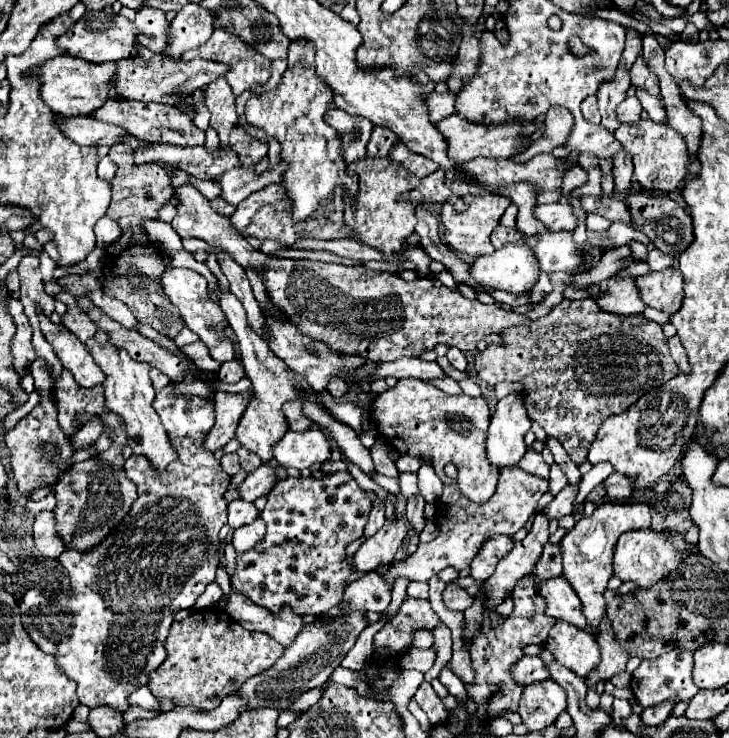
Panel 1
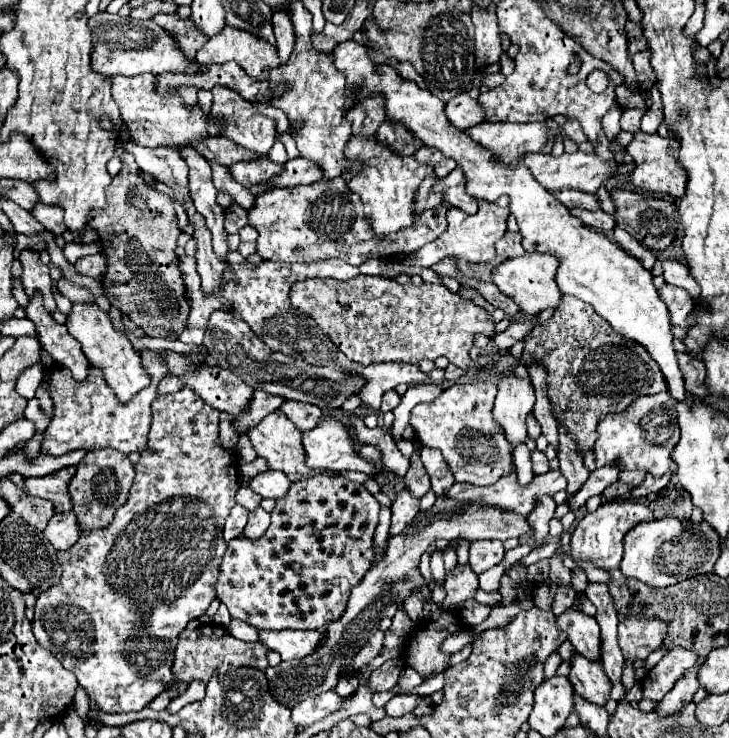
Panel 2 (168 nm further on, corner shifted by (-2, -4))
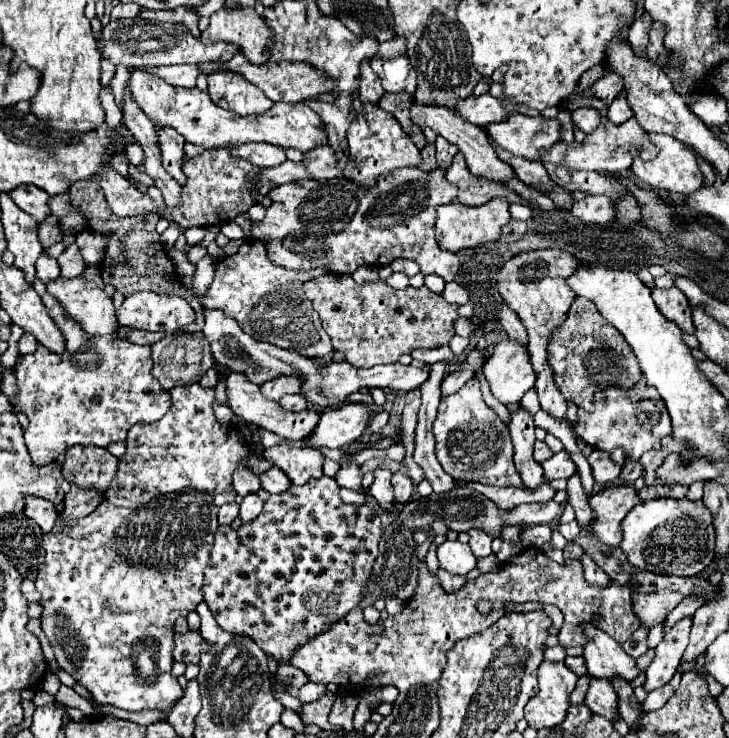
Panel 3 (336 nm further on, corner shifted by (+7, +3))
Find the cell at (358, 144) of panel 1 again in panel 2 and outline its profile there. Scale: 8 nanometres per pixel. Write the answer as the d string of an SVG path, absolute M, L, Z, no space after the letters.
M378 95L378 97L368 97L366 101L358 101L358 105L354 105L346 113L346 119L352 123L354 135L364 135L364 137L376 135L376 129L386 119L384 97Z

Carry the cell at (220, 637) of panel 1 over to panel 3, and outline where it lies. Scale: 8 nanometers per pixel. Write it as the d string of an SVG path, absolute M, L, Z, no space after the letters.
M185 632L185 634L175 634L175 648L173 648L173 660L183 662L183 664L199 664L199 656L203 652L209 652L213 646L203 640L199 632Z

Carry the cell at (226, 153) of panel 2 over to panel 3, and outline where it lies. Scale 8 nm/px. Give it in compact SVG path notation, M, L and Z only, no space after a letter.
M251 142L245 146L227 146L229 154L235 154L237 158L245 158L249 162L253 162L255 166L277 166L281 162L285 162L285 150L277 148L277 146L265 146L265 142Z

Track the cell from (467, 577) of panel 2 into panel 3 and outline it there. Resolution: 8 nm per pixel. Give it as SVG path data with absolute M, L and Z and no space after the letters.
M443 542L439 548L437 548L437 558L439 558L439 566L451 574L457 574L457 576L467 576L475 564L477 564L477 558L473 556L469 544L461 544L461 542Z

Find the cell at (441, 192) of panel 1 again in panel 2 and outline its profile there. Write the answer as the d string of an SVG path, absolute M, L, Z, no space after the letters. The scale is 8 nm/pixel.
M456 167L448 177L440 179L432 191L440 191L444 195L444 201L466 211L466 213L476 213L478 211L478 199L476 197L470 197L466 193L466 179L464 179L464 173L460 167Z

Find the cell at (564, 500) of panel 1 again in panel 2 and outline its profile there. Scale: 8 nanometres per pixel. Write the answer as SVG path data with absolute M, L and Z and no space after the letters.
M606 465L606 467L598 467L590 473L586 485L582 485L582 489L568 499L568 505L572 511L576 511L578 507L582 507L588 497L592 495L602 495L604 489L608 489L612 483L618 481L618 475L620 475L620 465Z

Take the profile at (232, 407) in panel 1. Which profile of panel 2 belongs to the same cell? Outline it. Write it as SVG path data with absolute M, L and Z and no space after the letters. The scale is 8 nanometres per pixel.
M262 389L254 391L254 401L250 401L250 409L246 409L246 417L236 417L236 421L232 423L234 429L238 433L242 433L244 429L258 425L258 421L262 421L266 415L278 411L284 401L286 401L284 397L270 395L270 393L262 391Z

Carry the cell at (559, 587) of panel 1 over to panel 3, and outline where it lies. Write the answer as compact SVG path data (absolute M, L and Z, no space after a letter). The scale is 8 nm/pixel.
M581 624L581 634L585 634L583 660L587 664L587 672L595 678L623 676L625 680L633 680L639 674L635 658L631 658L619 642L615 642L609 634L593 624Z

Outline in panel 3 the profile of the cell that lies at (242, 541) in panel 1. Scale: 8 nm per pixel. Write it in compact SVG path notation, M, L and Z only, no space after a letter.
M257 494L245 496L243 502L241 502L241 510L239 510L241 522L251 522L253 518L257 518L257 514L261 512L261 508L263 508L263 502L259 500Z

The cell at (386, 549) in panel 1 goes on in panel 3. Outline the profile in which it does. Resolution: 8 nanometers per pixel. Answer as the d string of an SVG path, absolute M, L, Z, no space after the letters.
M395 472L391 484L395 490L395 502L397 504L405 504L411 500L411 496L415 492L415 484L411 482L411 478L405 472Z

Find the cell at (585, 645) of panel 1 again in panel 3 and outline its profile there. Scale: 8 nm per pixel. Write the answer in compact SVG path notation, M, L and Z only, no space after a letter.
M589 678L589 688L585 694L585 706L589 706L589 710L605 716L607 720L611 720L617 714L617 694L611 686L609 680L605 678Z

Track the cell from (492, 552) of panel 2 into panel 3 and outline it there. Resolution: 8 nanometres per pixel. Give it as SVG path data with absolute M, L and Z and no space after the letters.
M469 530L469 536L471 536L469 546L471 546L475 558L485 558L485 556L493 554L493 550L491 550L493 538L489 534L485 534L483 530Z

